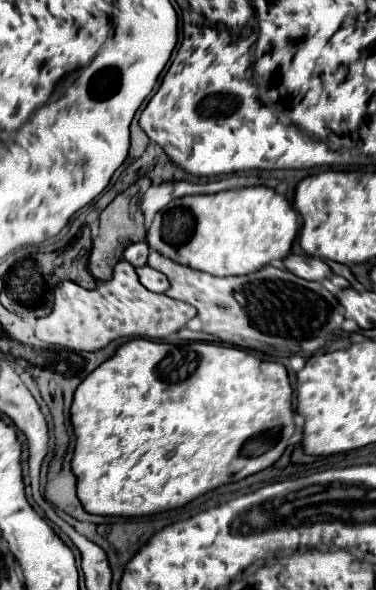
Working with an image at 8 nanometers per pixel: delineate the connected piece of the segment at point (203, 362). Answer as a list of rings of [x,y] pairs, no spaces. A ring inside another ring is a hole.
[[[131,339],[127,343],[123,343],[117,353],[107,359],[103,365],[99,365],[87,379],[83,379],[83,383],[77,387],[75,397],[73,397],[73,405],[71,405],[71,421],[75,427],[75,435],[77,435],[77,443],[75,443],[75,453],[73,453],[73,473],[77,477],[77,497],[83,503],[87,513],[93,515],[123,515],[123,517],[141,517],[141,515],[153,515],[153,513],[161,513],[161,511],[169,511],[169,509],[177,509],[183,507],[185,503],[189,503],[191,499],[221,487],[223,483],[233,483],[233,481],[241,481],[247,475],[259,473],[267,467],[271,467],[287,449],[287,441],[295,431],[295,423],[293,423],[293,409],[291,409],[291,399],[293,399],[293,387],[289,383],[289,375],[287,375],[287,367],[275,361],[263,361],[259,357],[253,357],[249,353],[245,353],[243,349],[237,347],[225,347],[225,345],[213,345],[213,343],[203,343],[203,341],[185,341],[179,345],[171,345],[171,343],[157,343],[157,341],[149,341],[149,339]],[[269,429],[281,429],[281,441],[275,445],[275,449],[263,453],[263,455],[243,455],[243,445]]]

